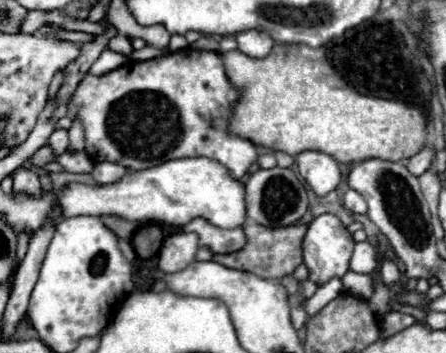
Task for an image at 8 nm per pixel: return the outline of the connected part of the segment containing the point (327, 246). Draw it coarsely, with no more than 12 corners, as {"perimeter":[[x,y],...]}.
{"perimeter":[[335,215],[307,225],[303,263],[317,285],[349,271],[353,237]]}

